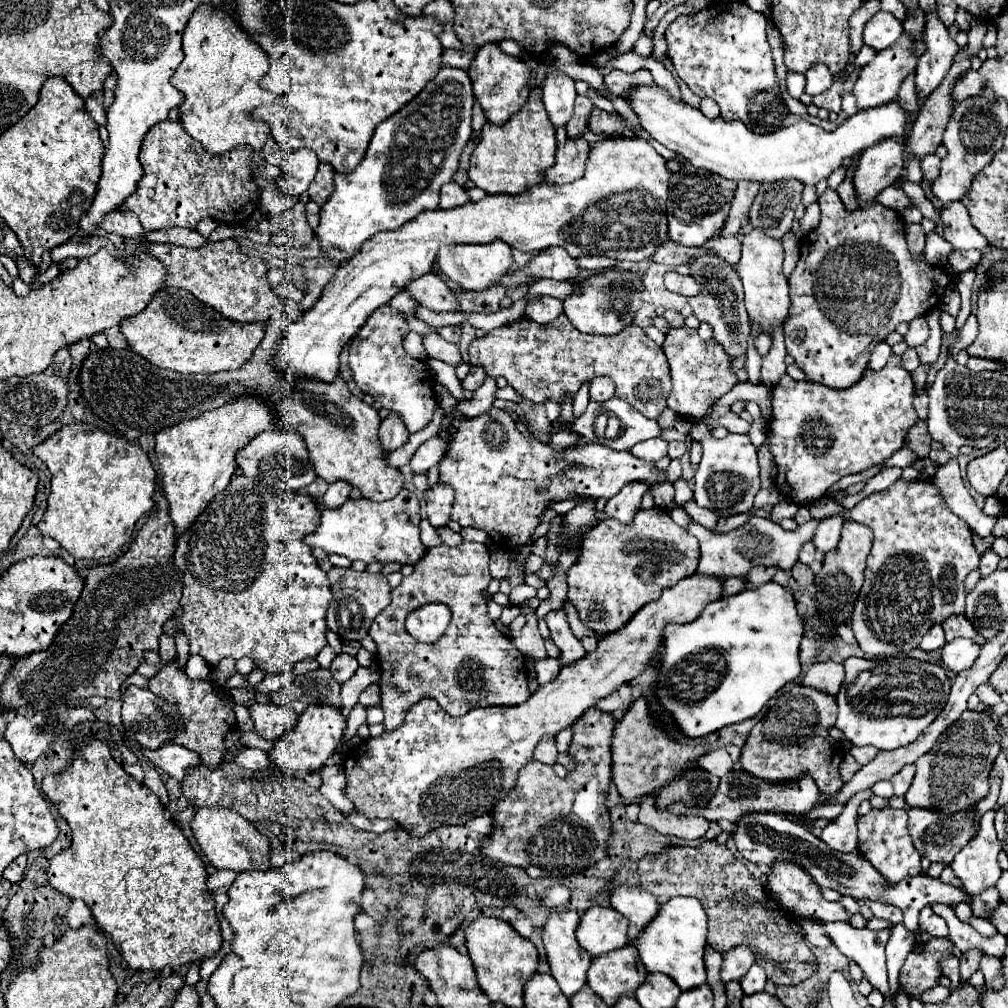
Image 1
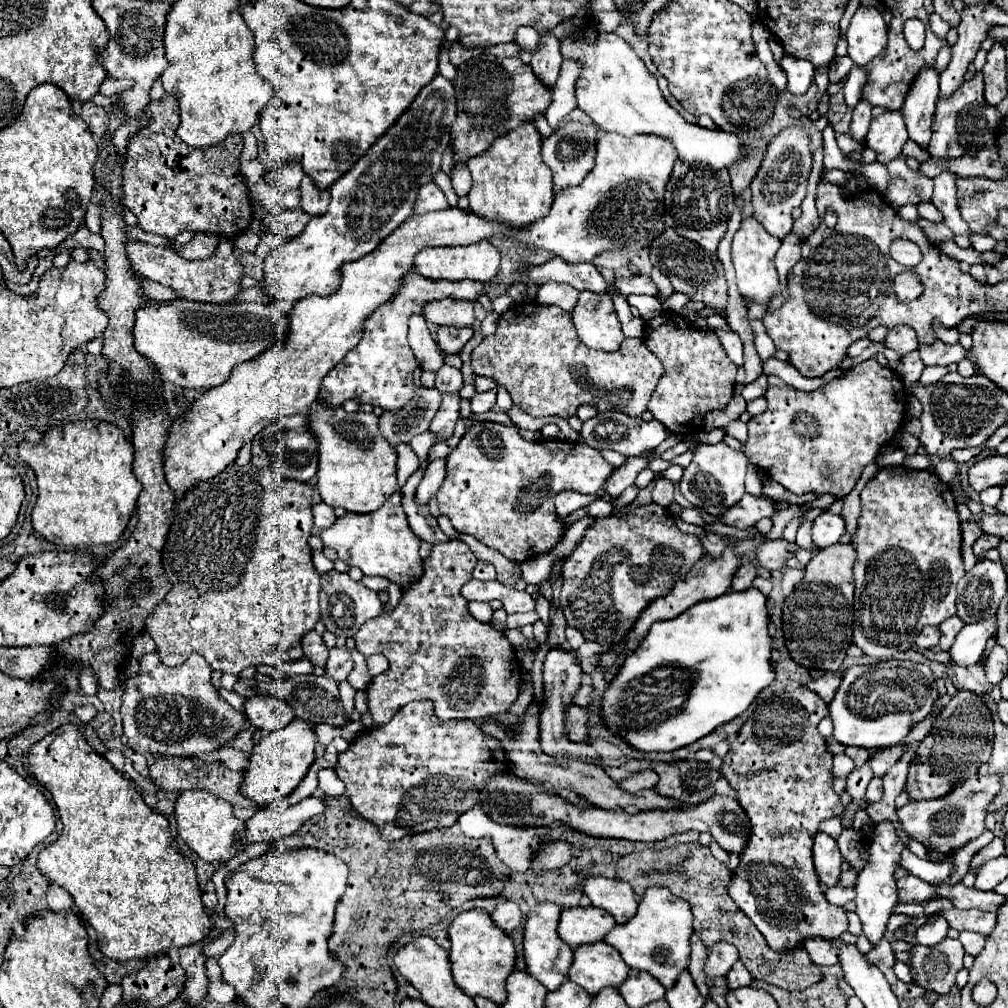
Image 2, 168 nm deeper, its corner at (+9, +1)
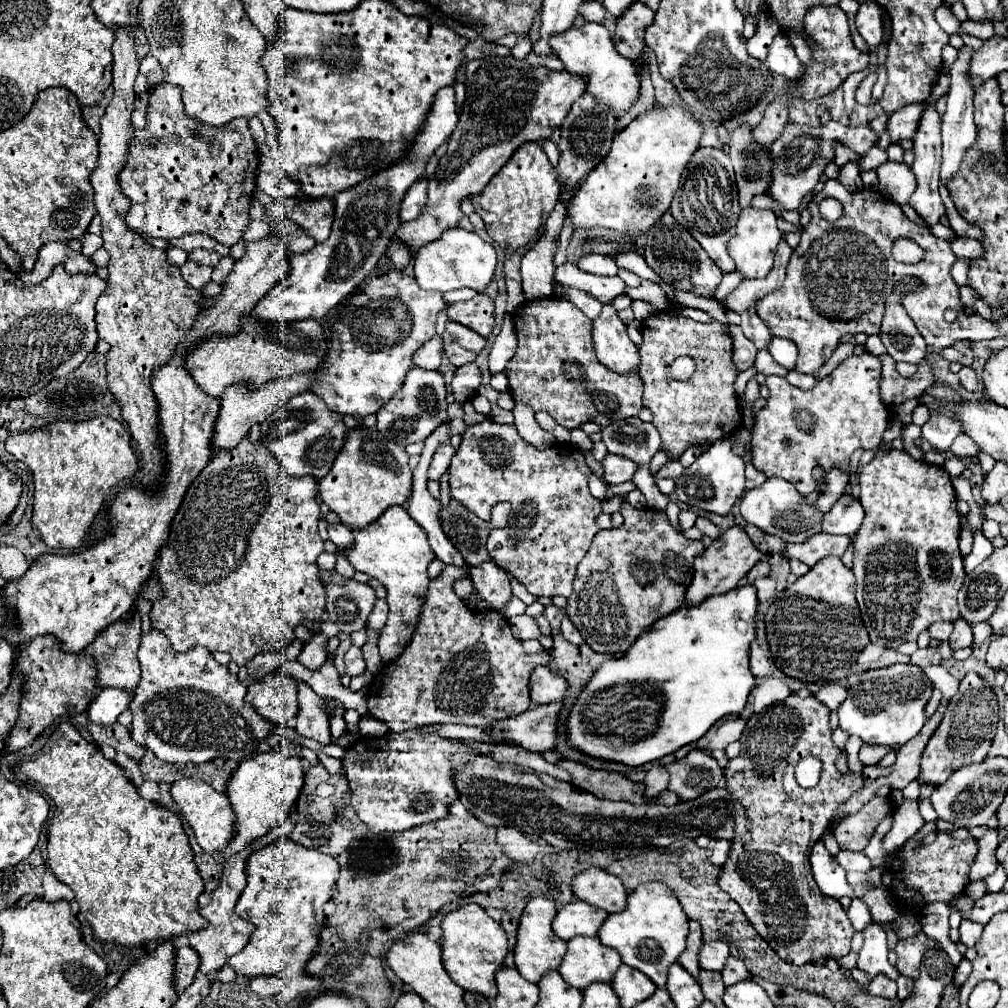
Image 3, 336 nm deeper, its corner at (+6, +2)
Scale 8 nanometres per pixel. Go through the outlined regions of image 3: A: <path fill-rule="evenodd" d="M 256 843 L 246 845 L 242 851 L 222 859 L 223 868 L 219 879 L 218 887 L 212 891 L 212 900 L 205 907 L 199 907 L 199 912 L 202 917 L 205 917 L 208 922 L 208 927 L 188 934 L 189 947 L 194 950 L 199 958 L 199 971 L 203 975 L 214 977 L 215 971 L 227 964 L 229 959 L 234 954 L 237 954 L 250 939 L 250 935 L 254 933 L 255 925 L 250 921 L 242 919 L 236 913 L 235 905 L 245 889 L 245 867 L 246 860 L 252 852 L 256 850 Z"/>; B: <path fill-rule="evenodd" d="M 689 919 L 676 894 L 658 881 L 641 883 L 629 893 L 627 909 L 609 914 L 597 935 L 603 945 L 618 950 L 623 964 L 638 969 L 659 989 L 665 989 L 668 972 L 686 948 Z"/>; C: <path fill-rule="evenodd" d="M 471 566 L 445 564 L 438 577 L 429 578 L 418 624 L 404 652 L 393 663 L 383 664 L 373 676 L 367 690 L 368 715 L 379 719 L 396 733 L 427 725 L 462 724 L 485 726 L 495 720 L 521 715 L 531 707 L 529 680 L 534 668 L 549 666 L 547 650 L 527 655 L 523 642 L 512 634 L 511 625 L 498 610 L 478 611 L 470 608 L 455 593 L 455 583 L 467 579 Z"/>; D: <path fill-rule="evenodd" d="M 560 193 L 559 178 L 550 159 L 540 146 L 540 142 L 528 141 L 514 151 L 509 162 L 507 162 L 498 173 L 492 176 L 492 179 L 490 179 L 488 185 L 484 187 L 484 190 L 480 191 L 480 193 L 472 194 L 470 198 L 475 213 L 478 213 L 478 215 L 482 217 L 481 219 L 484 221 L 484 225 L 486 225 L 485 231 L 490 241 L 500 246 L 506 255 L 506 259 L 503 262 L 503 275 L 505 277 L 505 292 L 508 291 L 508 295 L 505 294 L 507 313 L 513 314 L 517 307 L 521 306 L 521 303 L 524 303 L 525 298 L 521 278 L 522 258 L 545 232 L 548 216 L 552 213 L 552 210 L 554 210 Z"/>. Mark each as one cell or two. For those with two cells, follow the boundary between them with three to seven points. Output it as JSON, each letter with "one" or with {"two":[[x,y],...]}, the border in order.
{"A":"one","B":"one","C":"one","D":"one"}

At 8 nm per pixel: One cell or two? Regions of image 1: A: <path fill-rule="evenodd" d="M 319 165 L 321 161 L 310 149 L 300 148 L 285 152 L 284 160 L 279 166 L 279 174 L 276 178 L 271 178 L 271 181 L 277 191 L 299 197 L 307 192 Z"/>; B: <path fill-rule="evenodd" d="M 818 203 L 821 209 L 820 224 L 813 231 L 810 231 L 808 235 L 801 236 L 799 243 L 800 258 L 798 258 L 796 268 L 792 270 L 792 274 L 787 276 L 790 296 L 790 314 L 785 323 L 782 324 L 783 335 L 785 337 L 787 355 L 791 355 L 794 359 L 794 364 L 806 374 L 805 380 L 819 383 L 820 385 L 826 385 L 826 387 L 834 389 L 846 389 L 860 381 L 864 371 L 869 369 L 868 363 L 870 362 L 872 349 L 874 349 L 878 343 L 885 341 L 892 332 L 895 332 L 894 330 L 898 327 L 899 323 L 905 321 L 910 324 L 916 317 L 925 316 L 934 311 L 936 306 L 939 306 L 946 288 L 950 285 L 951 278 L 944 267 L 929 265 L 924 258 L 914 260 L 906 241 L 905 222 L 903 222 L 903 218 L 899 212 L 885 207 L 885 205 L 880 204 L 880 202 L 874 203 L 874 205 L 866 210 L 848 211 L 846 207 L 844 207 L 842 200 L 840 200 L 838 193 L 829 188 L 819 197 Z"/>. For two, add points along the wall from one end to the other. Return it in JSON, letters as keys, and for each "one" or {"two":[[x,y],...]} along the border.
{"A":"one","B":"one"}

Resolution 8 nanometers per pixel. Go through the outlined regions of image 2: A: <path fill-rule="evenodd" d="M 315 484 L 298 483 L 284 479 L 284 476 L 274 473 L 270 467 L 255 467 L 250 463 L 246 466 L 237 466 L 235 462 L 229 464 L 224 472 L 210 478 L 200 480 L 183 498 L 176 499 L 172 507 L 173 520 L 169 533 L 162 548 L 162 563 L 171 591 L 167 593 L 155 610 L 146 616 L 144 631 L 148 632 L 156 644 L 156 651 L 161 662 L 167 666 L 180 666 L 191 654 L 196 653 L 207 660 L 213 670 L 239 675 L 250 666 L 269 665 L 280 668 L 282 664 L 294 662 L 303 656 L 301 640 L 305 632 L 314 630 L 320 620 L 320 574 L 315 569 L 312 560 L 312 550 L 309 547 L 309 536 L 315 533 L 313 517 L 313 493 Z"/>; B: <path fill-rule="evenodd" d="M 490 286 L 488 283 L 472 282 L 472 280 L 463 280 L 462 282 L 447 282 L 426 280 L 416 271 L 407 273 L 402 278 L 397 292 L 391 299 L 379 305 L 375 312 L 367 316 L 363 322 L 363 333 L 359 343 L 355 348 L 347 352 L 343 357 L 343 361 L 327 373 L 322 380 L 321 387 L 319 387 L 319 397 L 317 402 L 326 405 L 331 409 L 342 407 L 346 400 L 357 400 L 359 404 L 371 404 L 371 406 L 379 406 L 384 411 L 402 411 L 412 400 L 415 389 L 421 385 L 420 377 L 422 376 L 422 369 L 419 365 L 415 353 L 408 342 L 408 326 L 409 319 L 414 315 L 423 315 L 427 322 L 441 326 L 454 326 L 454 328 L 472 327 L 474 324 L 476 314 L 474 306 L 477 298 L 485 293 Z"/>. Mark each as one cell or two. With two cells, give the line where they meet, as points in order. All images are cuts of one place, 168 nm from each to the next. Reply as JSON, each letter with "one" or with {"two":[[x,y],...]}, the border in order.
{"A":"one","B":{"two":[[475,301],[445,297],[427,303],[423,307],[422,314]]}}

